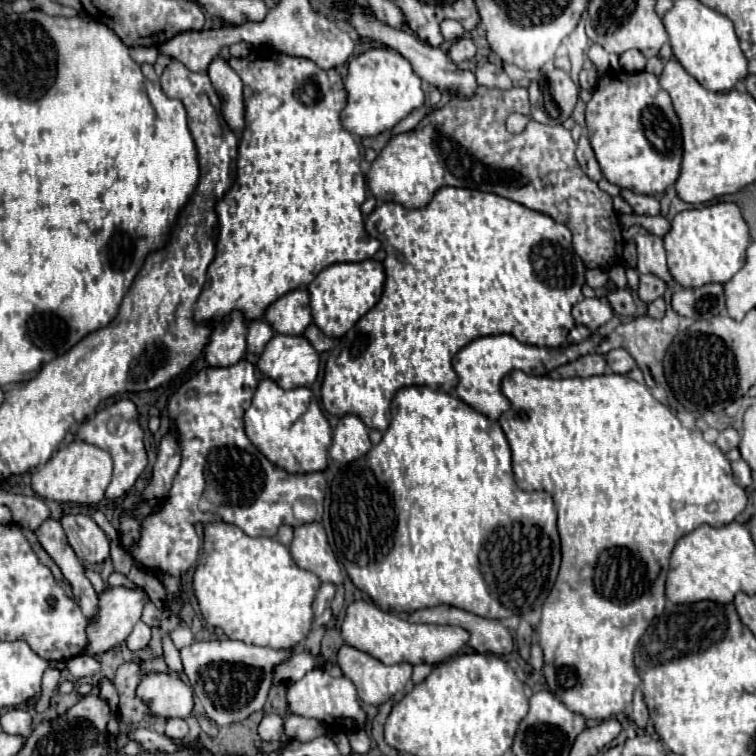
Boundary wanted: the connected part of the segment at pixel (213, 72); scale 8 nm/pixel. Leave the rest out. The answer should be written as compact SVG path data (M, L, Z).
M220 58L208 66L208 76L222 100L222 116L230 130L242 132L244 126L244 102L242 102L242 80L238 74Z

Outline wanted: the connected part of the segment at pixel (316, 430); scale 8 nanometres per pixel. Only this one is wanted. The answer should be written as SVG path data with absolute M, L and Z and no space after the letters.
M264 378L252 398L252 406L244 414L244 432L250 442L276 466L286 472L306 474L324 470L328 464L328 444L332 440L332 430L324 418L318 400L306 386L294 390L282 390L274 380Z

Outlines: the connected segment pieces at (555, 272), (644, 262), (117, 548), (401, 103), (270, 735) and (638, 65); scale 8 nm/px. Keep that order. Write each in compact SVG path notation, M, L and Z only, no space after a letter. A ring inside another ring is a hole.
M446 186L446 188L440 188L436 194L434 194L434 198L432 198L432 202L424 208L424 210L408 210L408 208L402 208L400 204L396 204L396 202L386 202L386 204L382 204L382 206L378 206L378 208L374 208L374 212L366 218L366 230L368 230L368 234L370 236L374 236L376 240L380 240L382 242L382 248L386 250L386 260L384 260L384 266L386 266L386 284L384 284L384 292L382 292L382 298L380 298L380 302L368 312L368 314L364 314L348 332L346 332L346 336L340 340L340 344L338 344L338 348L336 350L332 350L330 352L330 356L328 356L328 362L326 362L326 374L324 374L324 382L322 382L322 406L324 406L324 410L328 412L328 414L332 414L332 416L346 416L346 414L356 414L368 428L374 428L374 430L380 430L380 432L384 432L386 428L388 428L388 424L390 424L390 402L392 402L392 398L394 398L394 394L400 390L400 388L404 388L404 386L428 386L428 388L432 388L432 390L442 390L442 392L452 392L456 386L458 386L458 374L454 372L454 368L452 368L452 358L466 346L466 344L470 344L474 338L478 338L478 336L492 336L492 334L512 334L518 342L522 342L522 344L532 344L532 346L546 346L546 348L560 348L560 346L564 346L566 344L566 338L568 338L568 332L574 328L574 318L572 318L572 314L570 314L570 310L572 310L572 306L578 302L578 298L580 298L580 294L582 294L582 288L580 288L580 284L584 284L584 272L586 272L586 268L584 268L584 264L582 264L582 260L580 260L580 256L574 256L574 250L572 250L572 234L570 234L570 230L564 226L564 224L558 224L558 222L554 222L550 216L546 216L546 214L540 214L540 212L534 212L534 210L528 210L528 208L524 208L522 204L516 204L516 202L512 202L512 200L506 200L506 198L502 198L502 196L496 196L496 194L490 194L490 192L480 192L480 190L468 190L468 188L452 188L452 186Z
M632 226L624 232L626 238L636 242L638 248L638 272L640 274L654 274L662 278L666 284L672 282L672 274L666 266L666 254L662 238L646 232L642 226Z
M118 538L110 540L110 548L112 548L112 562L114 562L114 570L116 570L116 572L120 572L120 574L128 574L128 572L130 572L130 568L132 568L132 564L134 564L134 558L132 558L126 550L122 550L122 546L120 546Z
M374 48L350 60L344 80L348 92L348 104L342 110L342 126L356 136L378 136L384 130L392 130L400 120L424 106L422 80L412 70L410 62L390 48Z
M270 714L270 716L264 716L262 722L260 722L260 728L258 728L260 736L264 742L278 742L282 732L284 732L284 720L278 716L278 714Z
M628 50L620 56L620 66L626 72L642 72L646 68L646 56L640 50Z

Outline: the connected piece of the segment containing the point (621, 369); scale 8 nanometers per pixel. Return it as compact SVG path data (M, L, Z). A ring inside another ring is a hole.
M624 348L610 350L610 352L606 354L606 362L608 362L608 368L610 368L614 374L628 374L630 370L636 368L634 358L632 358Z

